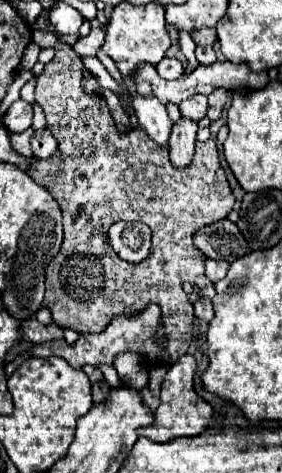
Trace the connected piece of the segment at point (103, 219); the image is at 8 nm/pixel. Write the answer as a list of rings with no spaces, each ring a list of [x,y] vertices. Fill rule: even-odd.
[[[33,30],[33,42],[37,42],[41,48],[55,48],[55,58],[45,66],[45,72],[37,78],[35,102],[45,112],[47,128],[57,140],[57,150],[47,160],[33,162],[27,174],[57,200],[63,212],[65,226],[65,238],[59,248],[59,254],[47,266],[45,306],[51,310],[53,322],[59,328],[71,328],[77,334],[99,334],[111,324],[115,316],[135,316],[143,312],[149,302],[161,302],[161,324],[165,344],[163,350],[171,362],[177,362],[183,354],[187,354],[193,330],[193,304],[181,288],[183,282],[197,282],[203,296],[215,296],[213,282],[203,276],[205,256],[195,248],[193,234],[207,224],[227,218],[235,204],[235,196],[231,194],[225,172],[219,166],[217,144],[211,138],[207,142],[197,142],[191,164],[183,170],[173,166],[169,160],[167,146],[155,144],[141,128],[131,130],[129,134],[119,134],[105,98],[83,92],[83,64],[71,46],[59,42],[57,36],[47,30]],[[117,220],[139,220],[153,230],[151,254],[143,262],[131,264],[121,260],[113,252],[107,238],[107,230]]]

